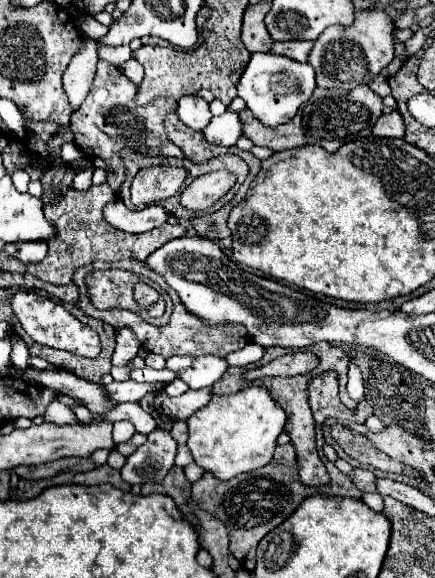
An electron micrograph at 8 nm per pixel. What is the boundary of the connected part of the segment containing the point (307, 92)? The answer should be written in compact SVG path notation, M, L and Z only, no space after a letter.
M254 53L238 83L238 95L246 101L248 109L252 109L254 117L268 127L288 123L296 115L300 105L310 99L314 89L314 69L308 63L290 61L288 57L274 53Z

